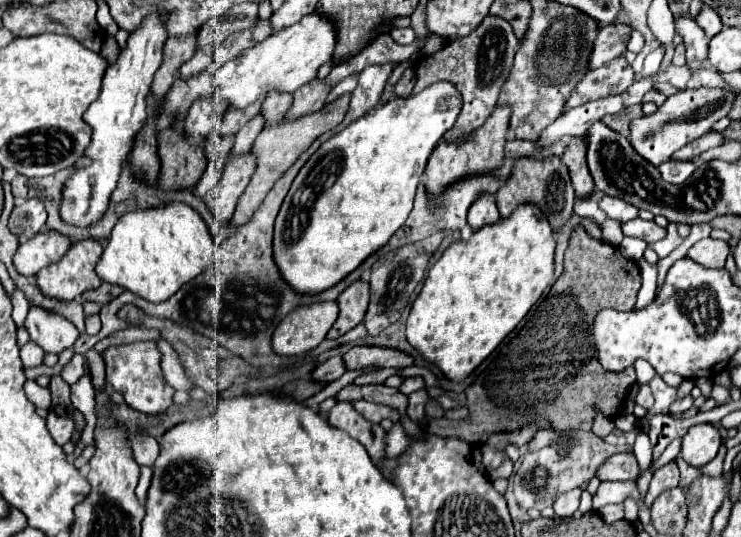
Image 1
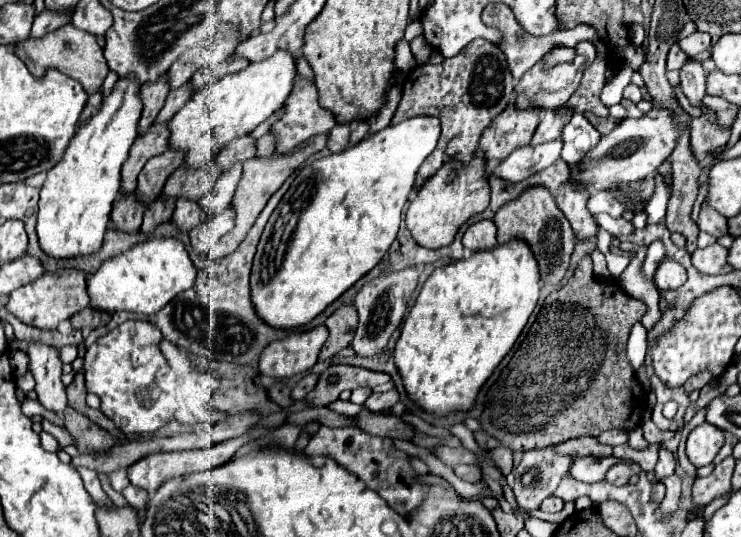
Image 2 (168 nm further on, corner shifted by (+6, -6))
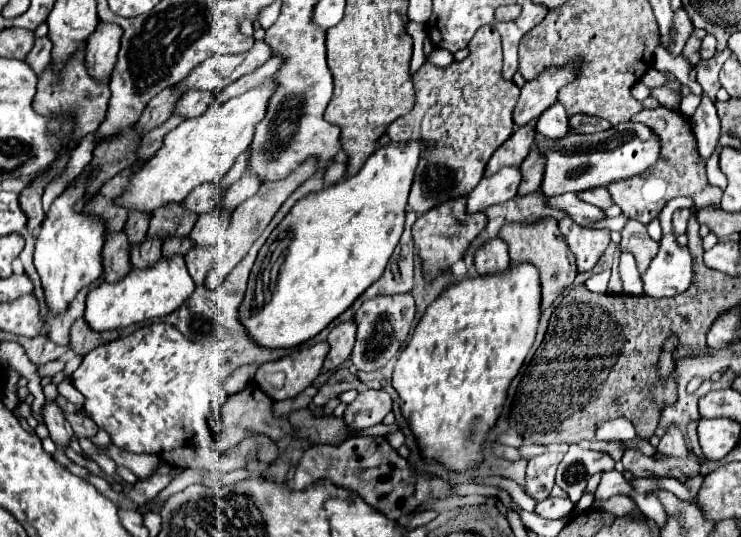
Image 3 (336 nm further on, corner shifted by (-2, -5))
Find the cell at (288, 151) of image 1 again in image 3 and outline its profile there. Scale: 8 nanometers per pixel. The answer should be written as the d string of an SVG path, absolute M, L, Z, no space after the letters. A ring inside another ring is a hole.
M310 159L308 163L310 163L310 165L304 163L302 169L296 169L294 175L288 175L288 179L282 179L280 183L266 183L266 185L262 185L254 197L250 197L248 201L244 201L242 205L238 205L238 207L234 209L234 213L232 213L232 217L230 217L230 225L228 225L228 229L226 229L228 249L226 249L222 261L214 263L212 269L208 271L206 281L204 281L204 287L206 287L206 289L214 291L214 289L218 289L218 287L224 283L226 275L244 259L244 255L248 253L248 249L252 247L252 243L262 235L262 231L268 227L268 223L272 221L272 217L276 215L276 211L282 207L282 203L314 173L316 163L312 163L312 159Z

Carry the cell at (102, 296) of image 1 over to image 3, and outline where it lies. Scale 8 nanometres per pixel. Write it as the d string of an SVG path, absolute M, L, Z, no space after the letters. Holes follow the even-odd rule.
M78 319L70 329L70 349L76 355L86 355L92 349L96 349L98 345L110 343L116 337L118 337L118 331L106 331L104 335L96 333L96 331L88 331L88 325L84 323L84 319Z

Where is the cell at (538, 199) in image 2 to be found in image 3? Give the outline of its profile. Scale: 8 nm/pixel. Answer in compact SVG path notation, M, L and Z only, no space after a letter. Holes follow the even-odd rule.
M540 221L534 225L520 225L520 223L508 223L500 231L500 239L508 245L510 255L510 267L516 267L520 263L532 263L540 271L540 289L542 289L542 311L550 307L574 281L576 277L576 265L572 263L572 253L568 247L564 247L564 239L560 239L560 229L556 221Z

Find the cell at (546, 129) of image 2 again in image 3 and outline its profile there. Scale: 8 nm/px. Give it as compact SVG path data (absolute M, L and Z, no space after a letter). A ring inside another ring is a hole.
M532 149L530 155L524 159L524 163L520 165L520 173L522 181L518 185L518 195L528 195L538 191L544 175L544 157Z

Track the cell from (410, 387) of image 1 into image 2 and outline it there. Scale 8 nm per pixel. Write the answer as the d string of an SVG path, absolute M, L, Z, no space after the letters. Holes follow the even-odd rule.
M390 390L390 392L382 392L382 394L372 394L364 402L364 406L370 408L372 412L378 412L378 410L384 410L384 408L392 408L398 400L400 400L400 394L396 390Z

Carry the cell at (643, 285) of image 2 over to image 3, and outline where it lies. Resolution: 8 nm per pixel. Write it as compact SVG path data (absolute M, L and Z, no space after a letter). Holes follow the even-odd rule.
M628 221L624 225L624 229L620 231L622 241L618 245L618 249L622 253L632 253L638 265L638 271L644 271L644 267L648 267L648 263L656 257L658 251L658 243L654 243L648 233L646 233L646 225L638 223L638 221Z

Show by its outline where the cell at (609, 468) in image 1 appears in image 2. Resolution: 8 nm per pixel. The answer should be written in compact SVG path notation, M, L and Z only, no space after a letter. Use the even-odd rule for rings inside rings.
M586 456L586 458L574 458L572 464L572 476L582 480L582 482L602 482L608 468L612 468L614 464L624 462L616 456L608 456L608 458L594 458L594 456Z

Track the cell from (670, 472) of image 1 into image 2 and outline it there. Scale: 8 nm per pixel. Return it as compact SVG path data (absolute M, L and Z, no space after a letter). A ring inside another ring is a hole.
M666 448L660 450L660 458L656 462L656 468L654 468L654 474L656 474L656 480L662 480L662 478L668 478L674 474L674 466L676 466L676 460L672 456L672 452L668 452Z

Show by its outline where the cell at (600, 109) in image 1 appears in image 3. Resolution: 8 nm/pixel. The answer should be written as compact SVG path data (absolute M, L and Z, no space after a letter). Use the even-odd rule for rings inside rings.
M504 167L492 177L484 177L466 199L466 213L482 213L486 207L504 203L516 197L516 187L520 183L520 169Z

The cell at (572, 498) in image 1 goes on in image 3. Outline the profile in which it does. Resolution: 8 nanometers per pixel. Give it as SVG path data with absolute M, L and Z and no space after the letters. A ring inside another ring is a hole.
M548 497L536 505L534 513L544 519L562 519L570 515L572 509L574 509L574 503L568 497Z

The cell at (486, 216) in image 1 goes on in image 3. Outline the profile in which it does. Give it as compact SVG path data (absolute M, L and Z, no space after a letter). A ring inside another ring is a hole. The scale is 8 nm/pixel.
M496 237L490 243L486 243L484 247L480 247L476 251L474 265L476 265L478 275L502 273L508 267L508 247L506 247L506 243L500 237Z

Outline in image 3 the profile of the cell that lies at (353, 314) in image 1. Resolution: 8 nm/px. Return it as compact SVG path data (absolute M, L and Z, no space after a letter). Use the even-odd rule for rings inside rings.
M354 321L342 323L330 331L330 335L328 335L330 351L328 351L324 371L340 367L350 357L352 347L354 347L354 337L356 337L356 323Z

